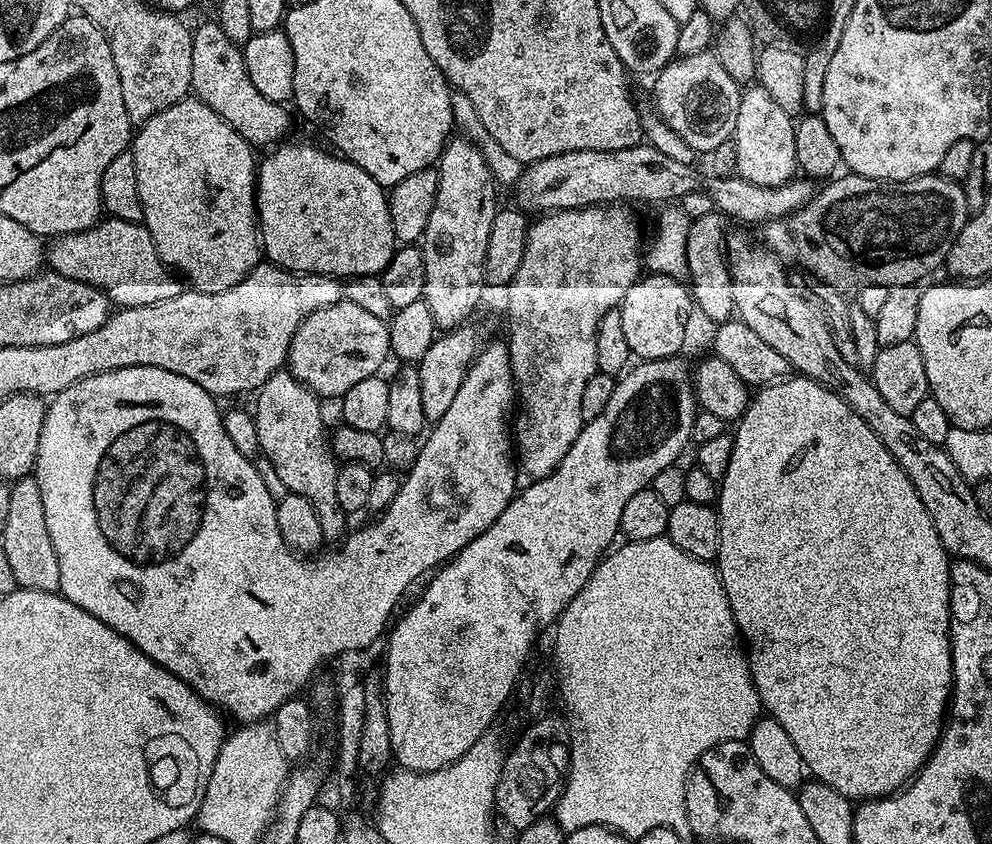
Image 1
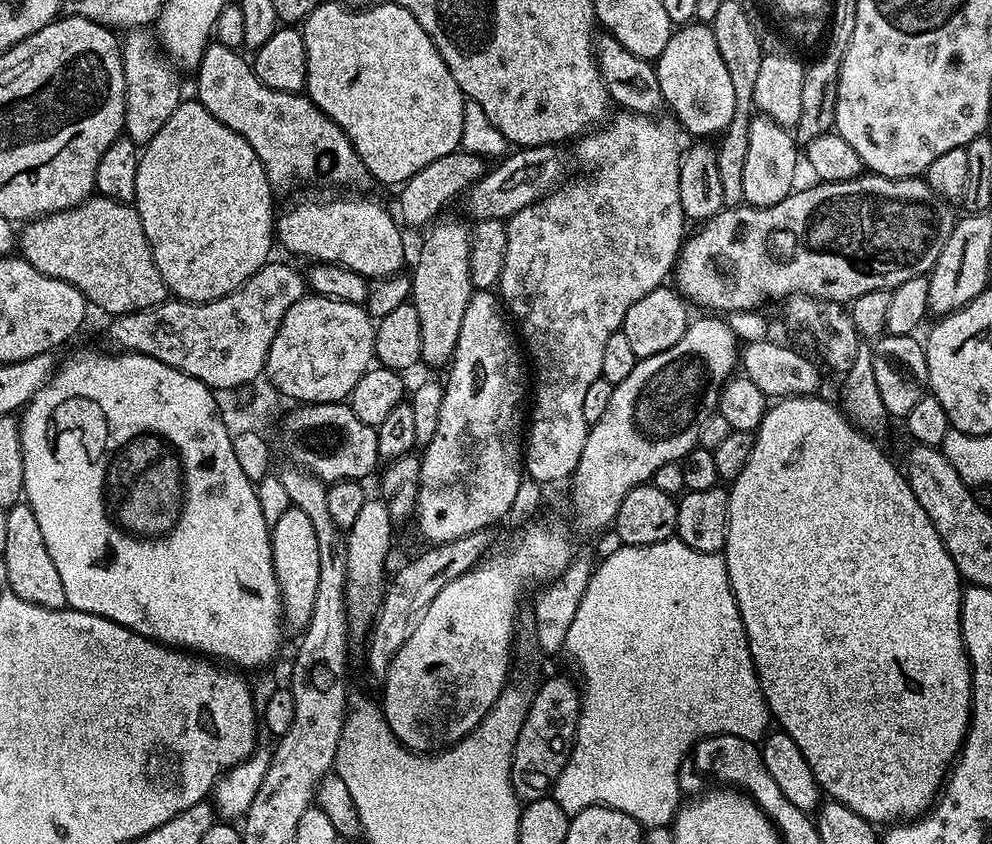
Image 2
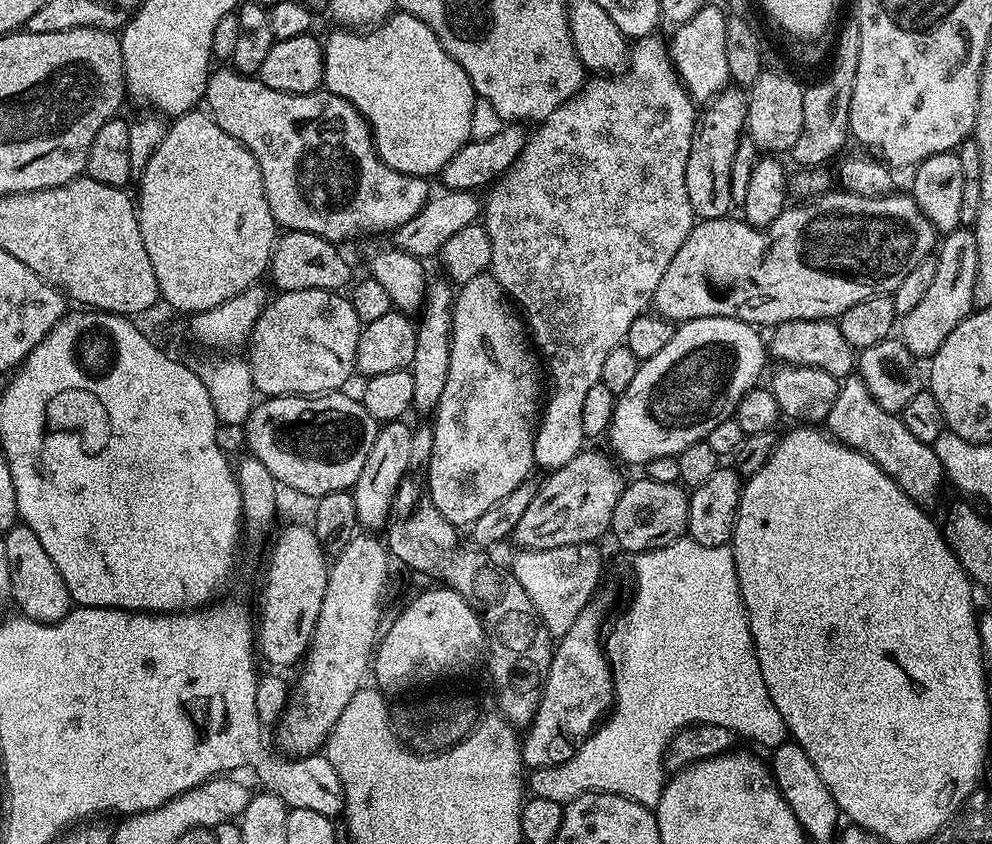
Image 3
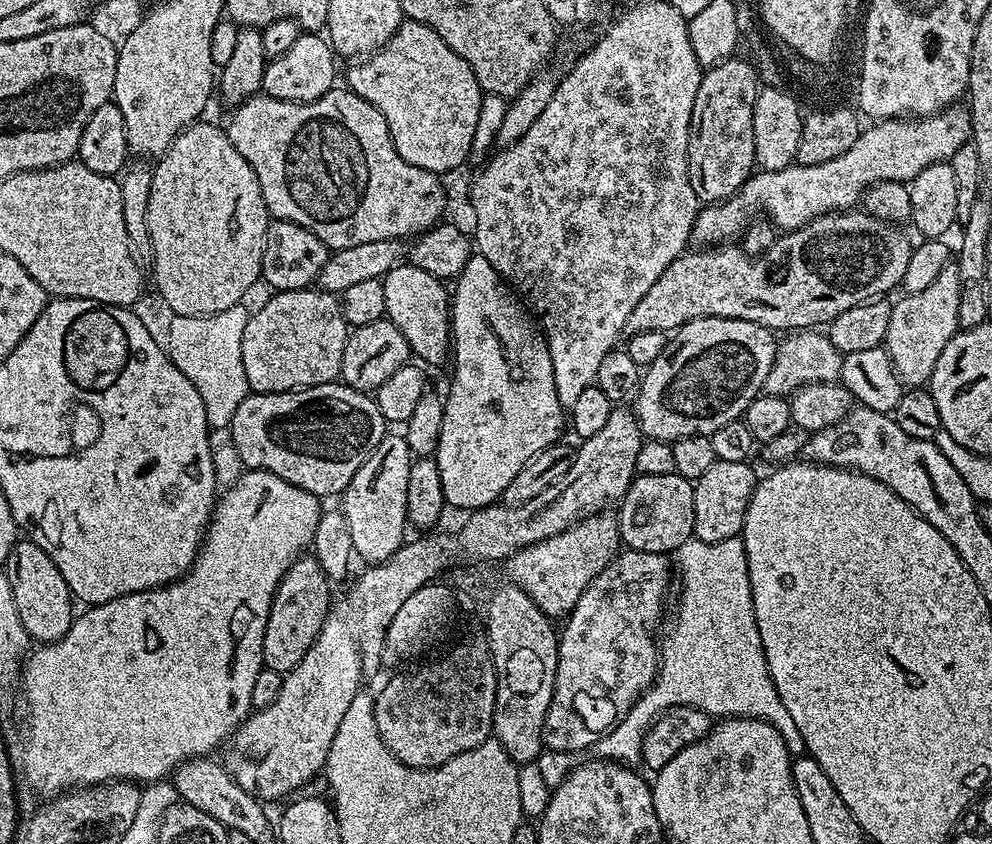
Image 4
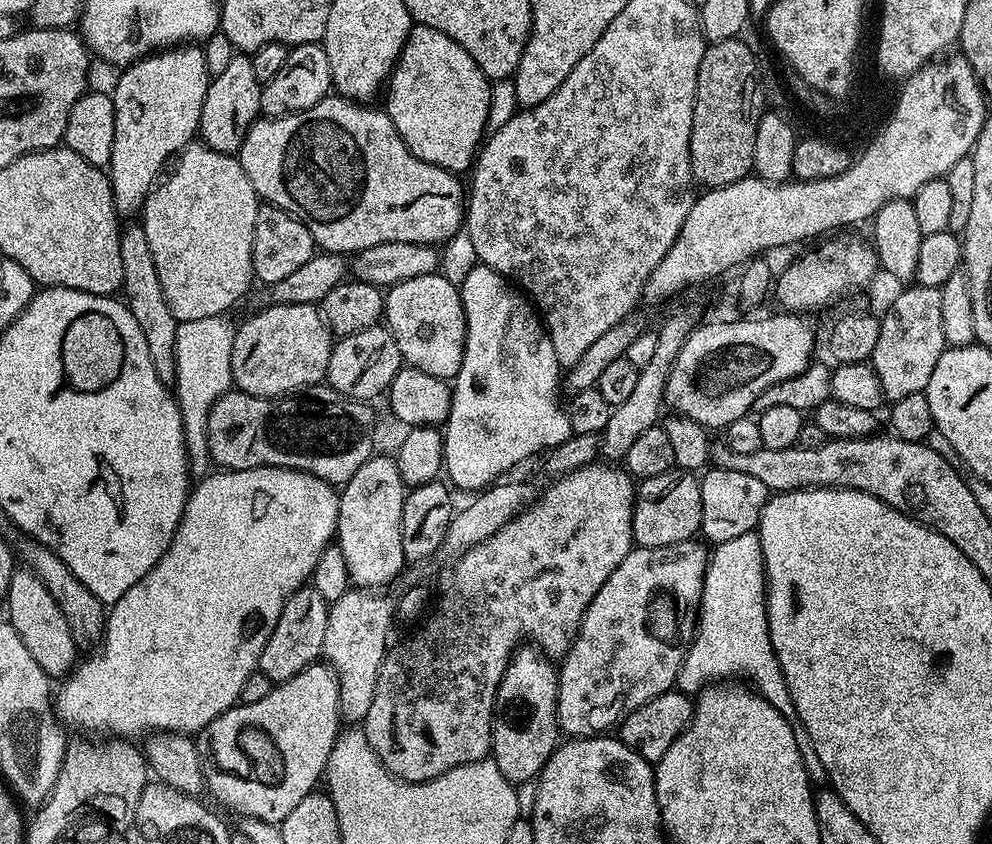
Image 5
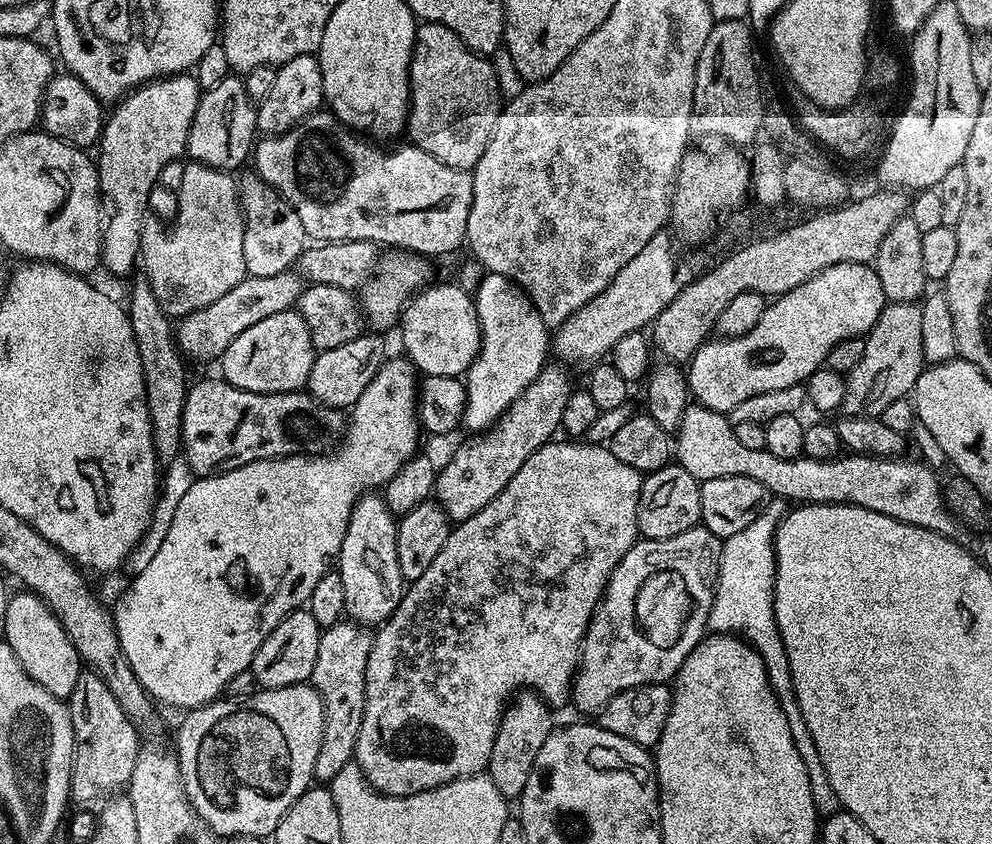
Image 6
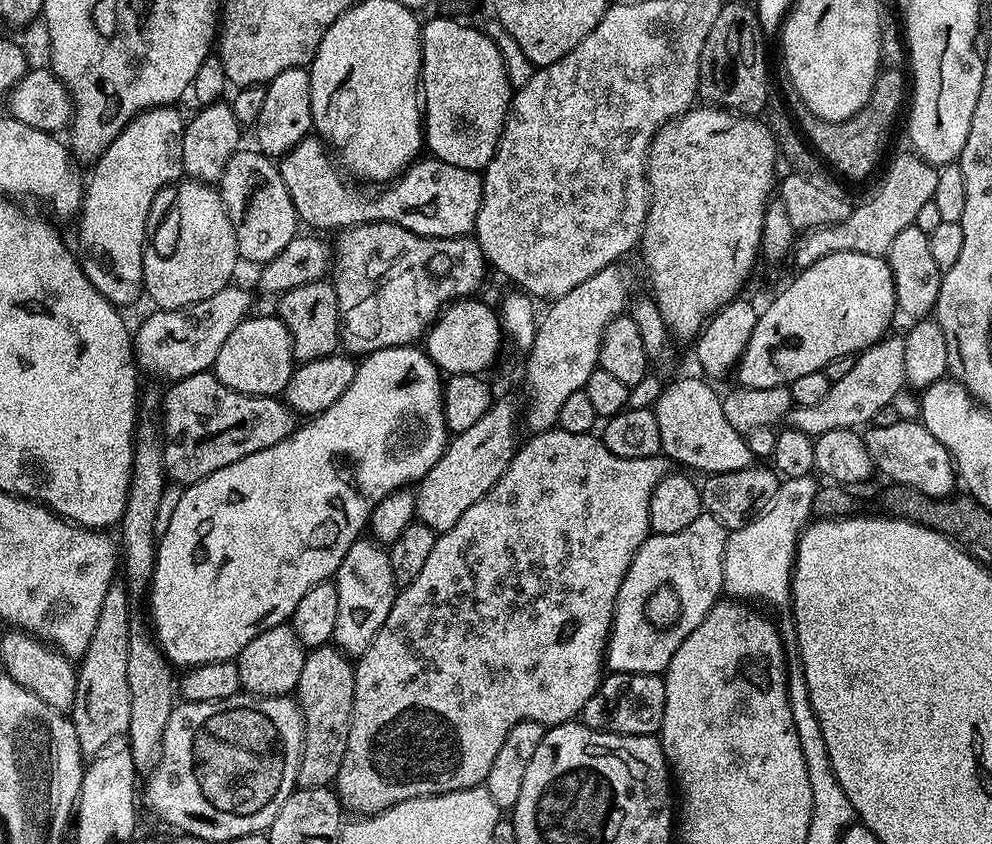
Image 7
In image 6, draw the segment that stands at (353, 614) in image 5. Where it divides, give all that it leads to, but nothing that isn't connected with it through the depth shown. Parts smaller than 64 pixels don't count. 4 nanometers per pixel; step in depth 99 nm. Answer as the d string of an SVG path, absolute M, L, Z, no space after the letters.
M355 622L332 624L320 633L318 658L314 662L311 685L318 690L324 707L322 744L318 746L318 758L314 758L314 777L320 782L331 782L342 766L353 763L358 742L358 730L362 726L362 714L366 706L366 662L370 658L373 633Z

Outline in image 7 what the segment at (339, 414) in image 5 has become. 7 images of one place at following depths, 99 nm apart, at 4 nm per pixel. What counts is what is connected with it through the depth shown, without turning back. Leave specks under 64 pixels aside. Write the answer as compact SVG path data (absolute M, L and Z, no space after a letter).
M211 371L199 372L193 376L182 378L175 381L169 388L172 389L169 392L165 391L162 396L162 431L166 441L164 445L164 471L175 483L181 486L198 482L202 478L214 474L214 470L222 470L222 466L230 466L230 462L238 462L238 458L246 458L246 454L258 454L258 450L266 450L270 446L282 442L286 437L292 435L298 427L297 417L283 399L274 396L247 396L241 392L236 392L233 388L225 386Z

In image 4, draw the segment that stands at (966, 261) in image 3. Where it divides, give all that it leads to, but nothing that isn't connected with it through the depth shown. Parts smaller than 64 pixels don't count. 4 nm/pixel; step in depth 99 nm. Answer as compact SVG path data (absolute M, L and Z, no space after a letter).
M949 262L942 274L934 278L933 284L926 286L926 290L918 290L918 294L901 295L901 300L892 304L884 347L903 385L923 387L931 379L939 354L942 354L947 342L959 331L958 302L961 294L962 282L958 266Z

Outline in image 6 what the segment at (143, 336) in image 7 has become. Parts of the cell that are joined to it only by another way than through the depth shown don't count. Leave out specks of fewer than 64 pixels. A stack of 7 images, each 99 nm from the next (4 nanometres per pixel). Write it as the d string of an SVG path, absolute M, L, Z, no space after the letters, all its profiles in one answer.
M295 270L270 274L270 278L245 275L244 280L234 286L234 290L229 290L227 294L222 294L222 298L210 302L210 306L183 317L175 325L176 346L189 361L223 357L230 342L234 342L242 330L250 330L250 326L262 322L262 318L270 318L270 314L293 311L305 287L306 282Z

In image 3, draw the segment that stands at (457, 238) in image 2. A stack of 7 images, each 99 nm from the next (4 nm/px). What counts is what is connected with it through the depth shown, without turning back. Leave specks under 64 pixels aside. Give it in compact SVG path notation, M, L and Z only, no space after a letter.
M447 279L427 281L424 290L422 311L416 324L416 345L410 369L414 378L414 398L412 408L415 411L435 413L440 405L442 390L446 390L446 378L450 374L450 346L452 345L452 306L454 288Z

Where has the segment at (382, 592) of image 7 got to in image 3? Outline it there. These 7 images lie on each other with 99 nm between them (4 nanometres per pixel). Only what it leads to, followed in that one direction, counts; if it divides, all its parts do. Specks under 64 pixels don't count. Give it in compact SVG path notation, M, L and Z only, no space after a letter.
M403 419L389 420L379 425L374 446L370 450L370 458L366 458L366 466L362 466L362 474L356 487L351 489L356 507L357 521L365 529L380 530L387 525L388 515L392 509L392 499L398 486L410 472L410 438L413 425Z

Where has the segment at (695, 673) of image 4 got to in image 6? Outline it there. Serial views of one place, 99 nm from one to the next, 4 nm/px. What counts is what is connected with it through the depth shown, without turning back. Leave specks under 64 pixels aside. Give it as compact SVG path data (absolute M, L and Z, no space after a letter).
M772 498L766 507L739 534L723 541L720 550L720 572L716 576L716 593L712 595L712 609L708 615L708 628L716 634L735 634L748 641L764 659L770 678L770 686L790 722L790 734L794 734L794 746L806 762L806 774L810 774L810 794L814 794L817 813L831 814L841 811L838 794L826 778L822 758L818 758L818 746L810 738L806 718L798 707L798 694L794 694L794 678L790 678L790 658L786 658L786 646L782 644L782 634L774 614L774 590L776 589L776 528L784 518L785 501Z

